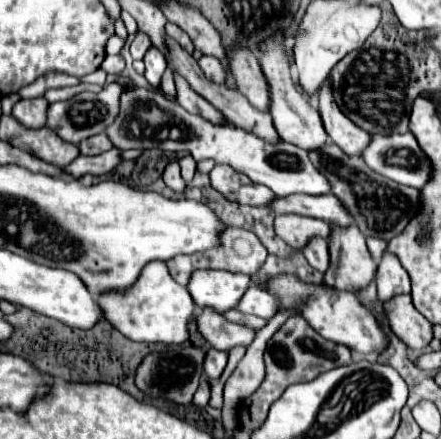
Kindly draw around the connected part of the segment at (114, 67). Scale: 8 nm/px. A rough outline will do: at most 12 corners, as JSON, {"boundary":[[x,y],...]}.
{"boundary":[[107,56],[101,68],[119,76],[125,68],[121,56]]}

